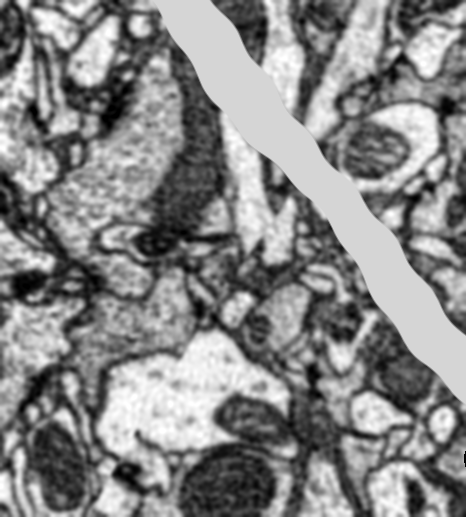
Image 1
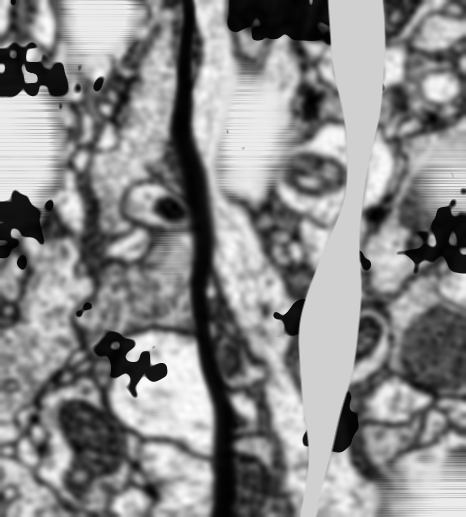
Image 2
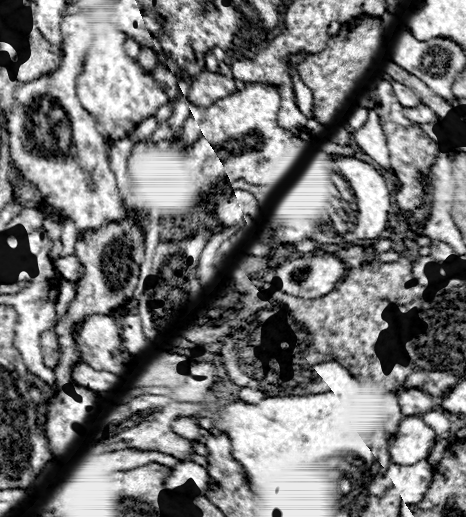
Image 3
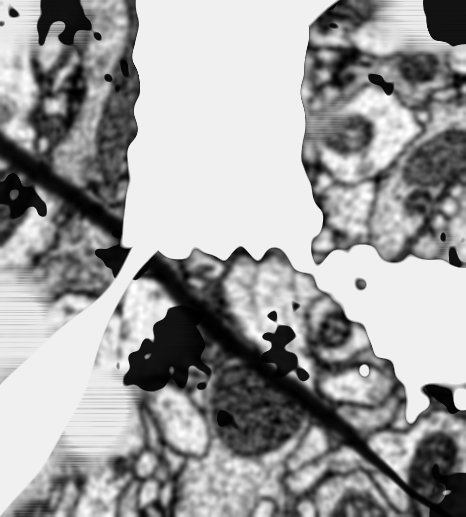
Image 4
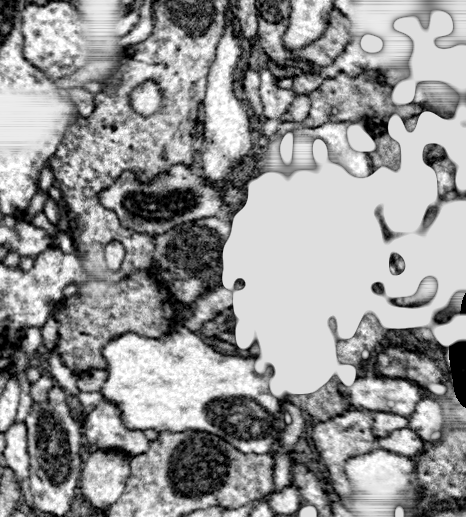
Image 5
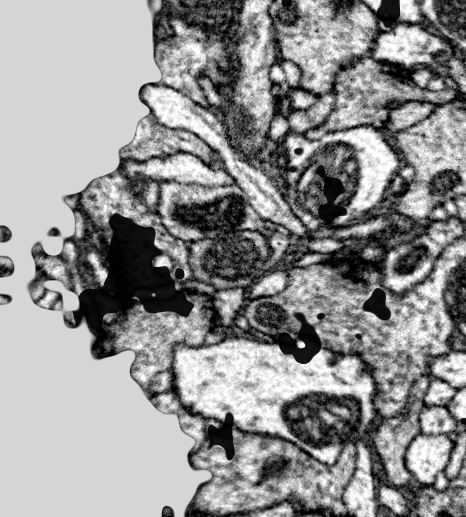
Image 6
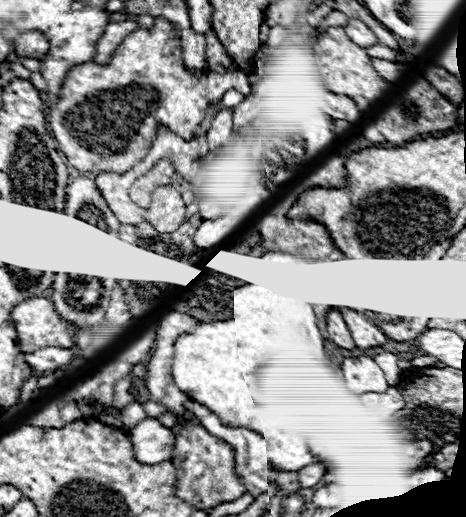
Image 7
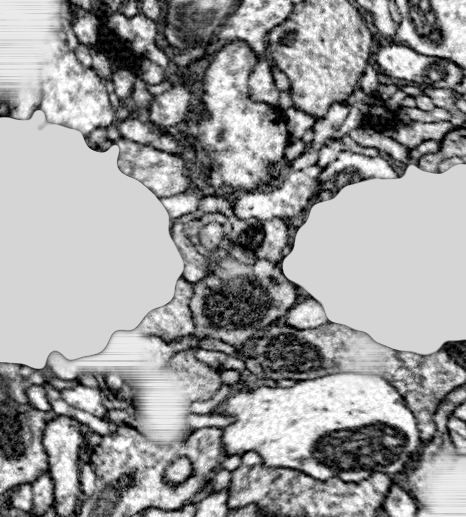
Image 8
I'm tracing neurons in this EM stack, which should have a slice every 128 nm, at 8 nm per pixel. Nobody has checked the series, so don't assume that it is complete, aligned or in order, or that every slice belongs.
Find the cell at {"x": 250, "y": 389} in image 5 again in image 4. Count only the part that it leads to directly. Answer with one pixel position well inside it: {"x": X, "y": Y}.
{"x": 130, "y": 324}

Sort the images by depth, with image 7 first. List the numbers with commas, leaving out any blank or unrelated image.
7, 3, 8, 6, 5, 1, 2, 4

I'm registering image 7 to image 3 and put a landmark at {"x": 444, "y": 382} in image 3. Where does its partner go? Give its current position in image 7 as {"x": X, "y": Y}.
{"x": 388, "y": 332}

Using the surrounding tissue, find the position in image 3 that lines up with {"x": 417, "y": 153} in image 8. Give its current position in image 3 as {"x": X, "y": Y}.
{"x": 408, "y": 159}

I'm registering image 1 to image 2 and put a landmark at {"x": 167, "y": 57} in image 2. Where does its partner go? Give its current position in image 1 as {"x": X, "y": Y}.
{"x": 161, "y": 76}

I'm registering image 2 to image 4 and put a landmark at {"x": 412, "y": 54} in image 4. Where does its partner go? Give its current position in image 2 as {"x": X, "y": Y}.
{"x": 395, "y": 82}

